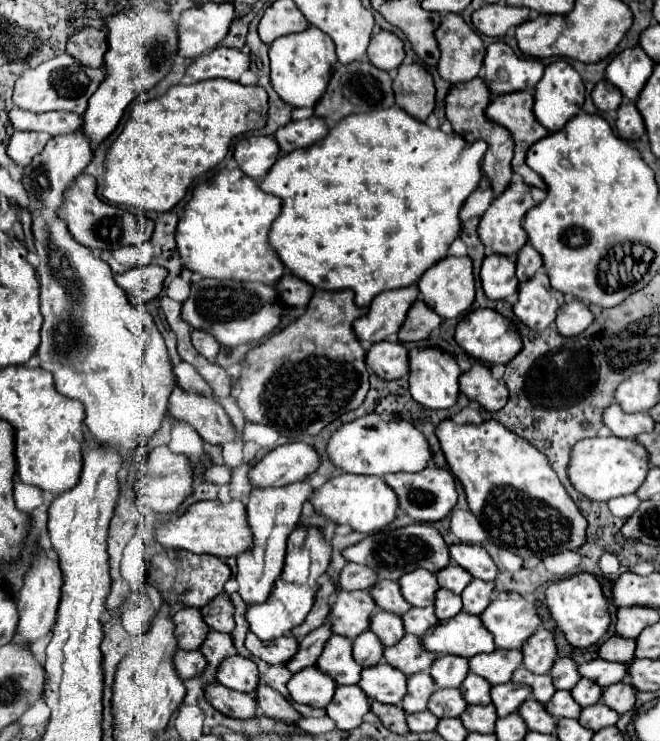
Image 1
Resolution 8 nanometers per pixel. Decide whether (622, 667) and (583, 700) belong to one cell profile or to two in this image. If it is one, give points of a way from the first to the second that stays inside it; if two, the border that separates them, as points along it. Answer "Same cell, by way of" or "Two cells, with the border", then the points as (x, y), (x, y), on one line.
Two cells, with the border (583, 677), (589, 678), (590, 680), (597, 682), (602, 688), (605, 689)

